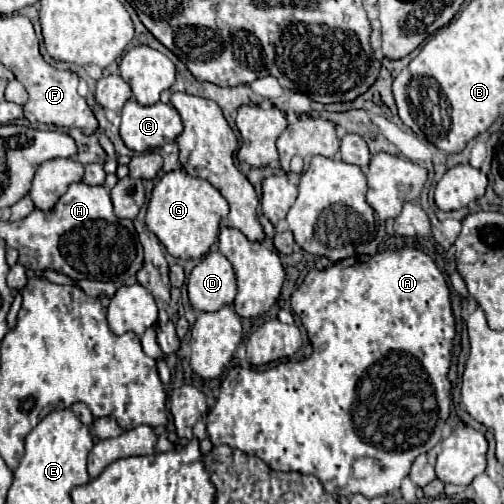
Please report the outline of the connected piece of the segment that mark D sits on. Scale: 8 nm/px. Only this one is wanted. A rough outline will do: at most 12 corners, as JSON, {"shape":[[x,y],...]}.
{"shape":[[206,254],[188,278],[190,304],[200,312],[230,306],[232,264]]}

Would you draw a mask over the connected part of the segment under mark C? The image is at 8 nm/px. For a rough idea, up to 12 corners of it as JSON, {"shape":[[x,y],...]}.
{"shape":[[170,104],[122,108],[120,136],[134,152],[174,142],[182,132]]}

